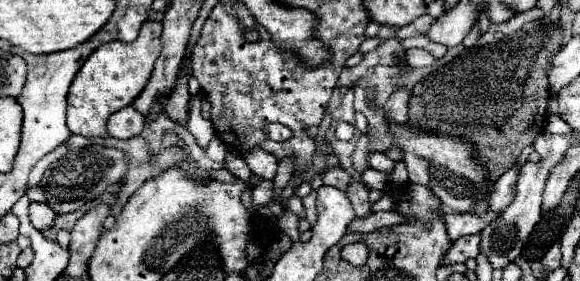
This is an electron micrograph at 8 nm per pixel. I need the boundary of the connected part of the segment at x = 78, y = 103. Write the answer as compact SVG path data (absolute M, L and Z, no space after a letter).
M146 21L132 43L108 41L82 65L68 91L68 127L76 135L106 137L106 117L130 105L148 83L160 55L160 21Z

